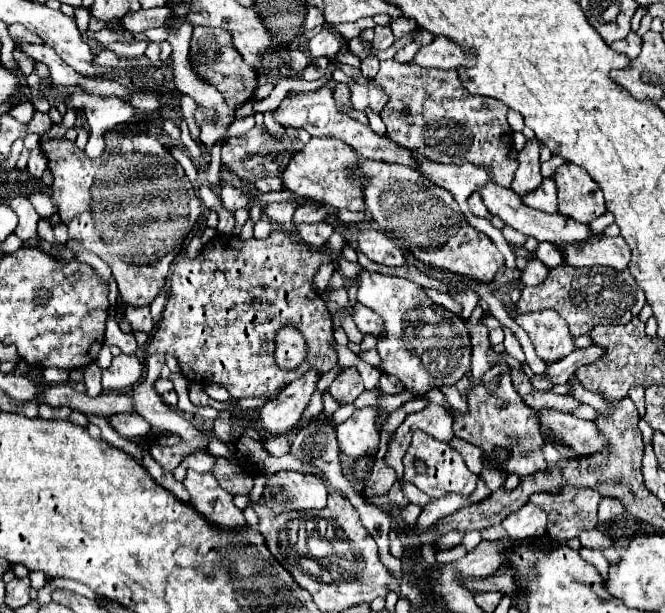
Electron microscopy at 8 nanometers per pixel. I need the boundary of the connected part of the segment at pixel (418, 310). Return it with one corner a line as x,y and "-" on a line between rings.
375,271
357,273
357,301
373,309
385,321
385,339
377,343
381,371
399,377
411,393
427,393
443,385
455,385
471,365
469,333
461,317
435,305
423,287
401,277

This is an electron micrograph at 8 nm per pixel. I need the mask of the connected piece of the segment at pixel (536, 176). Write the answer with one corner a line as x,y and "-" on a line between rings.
537,139
527,141
525,149
517,155
519,169
517,169
517,175
511,185
511,189
517,195
527,195
543,181
541,173
539,173
539,147
541,147
541,143

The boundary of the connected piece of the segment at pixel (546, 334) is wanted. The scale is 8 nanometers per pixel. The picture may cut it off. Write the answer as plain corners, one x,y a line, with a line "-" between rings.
553,309
517,315
515,323
527,331
535,345
535,353
545,363
561,361
575,349
569,327
565,327
565,321

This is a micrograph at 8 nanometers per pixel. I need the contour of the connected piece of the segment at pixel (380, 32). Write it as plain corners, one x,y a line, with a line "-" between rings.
375,25
375,39
373,39
373,47
375,49
389,49
395,41
393,37
393,31
389,27
381,27
381,25

